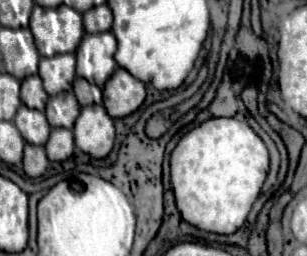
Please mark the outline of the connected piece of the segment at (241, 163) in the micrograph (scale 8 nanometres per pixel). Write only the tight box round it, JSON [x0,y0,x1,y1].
[171,118,269,234]

